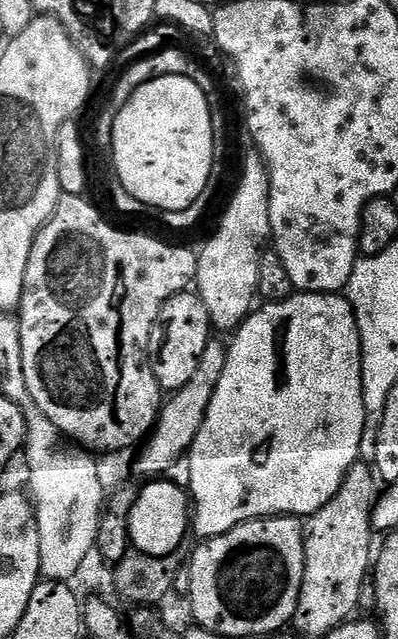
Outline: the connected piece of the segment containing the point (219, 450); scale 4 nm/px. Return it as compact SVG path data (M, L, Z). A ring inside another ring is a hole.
M296 293L284 303L263 303L244 319L239 330L234 332L232 343L227 347L225 373L217 381L213 401L205 413L205 421L193 441L187 471L191 474L189 495L193 500L193 531L200 540L212 539L232 531L237 525L248 523L251 519L268 517L310 517L317 513L341 489L349 469L360 462L361 437L365 433L365 405L368 400L363 396L363 346L361 345L360 326L355 318L351 303L342 294L312 295Z

